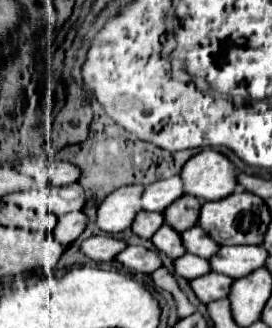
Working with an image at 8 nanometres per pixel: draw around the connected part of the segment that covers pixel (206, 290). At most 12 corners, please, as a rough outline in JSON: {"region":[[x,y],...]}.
{"region":[[211,272],[191,280],[191,288],[207,304],[227,298],[231,276]]}

